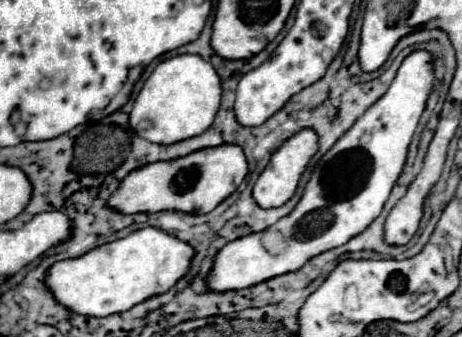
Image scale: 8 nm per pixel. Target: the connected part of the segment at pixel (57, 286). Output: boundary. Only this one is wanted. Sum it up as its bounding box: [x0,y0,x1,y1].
[45,227,195,317]

